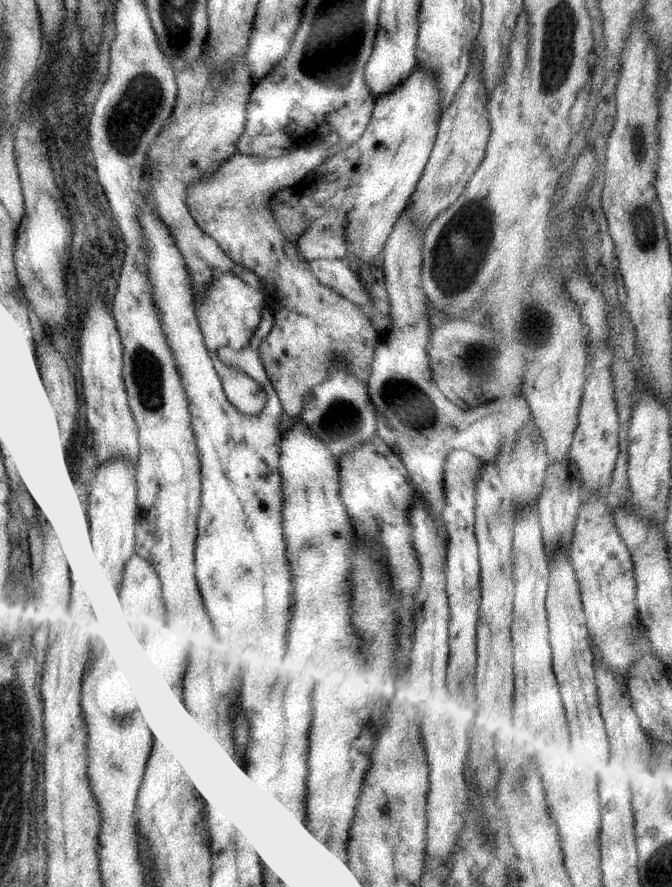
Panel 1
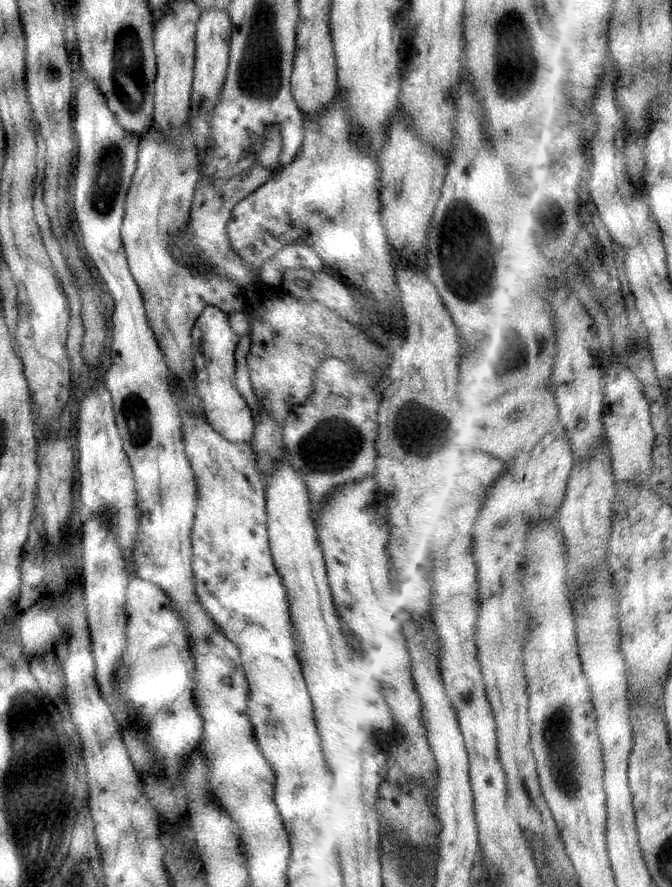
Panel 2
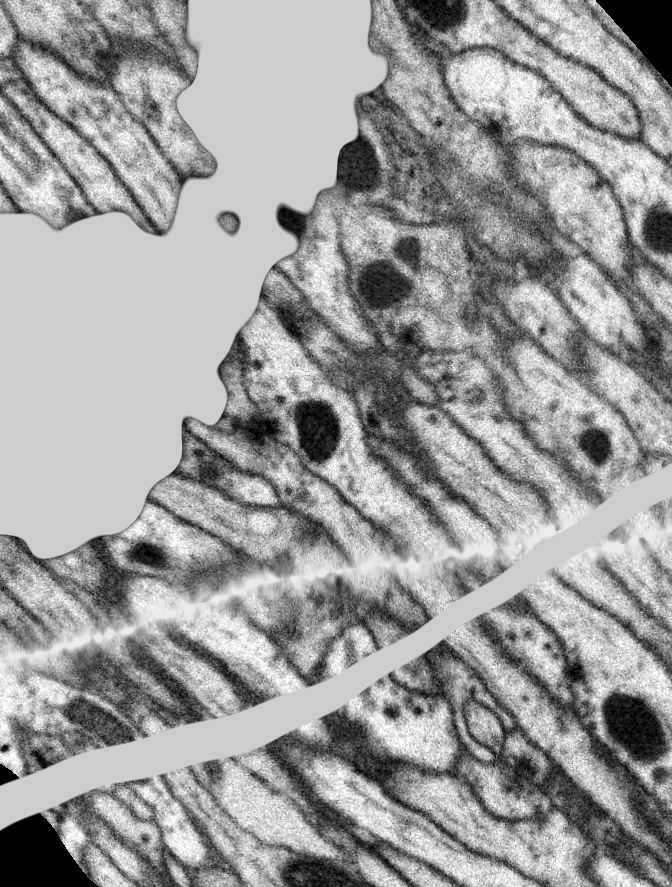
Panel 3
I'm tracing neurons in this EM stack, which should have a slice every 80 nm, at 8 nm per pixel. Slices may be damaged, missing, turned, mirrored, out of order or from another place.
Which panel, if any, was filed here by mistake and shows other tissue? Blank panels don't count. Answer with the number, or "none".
none

